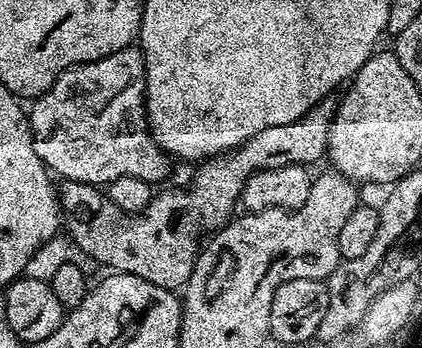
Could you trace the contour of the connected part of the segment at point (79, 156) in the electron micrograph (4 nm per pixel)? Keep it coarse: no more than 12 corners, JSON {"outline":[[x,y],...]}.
{"outline":[[137,45],[65,70],[28,110],[68,182],[159,184]]}

